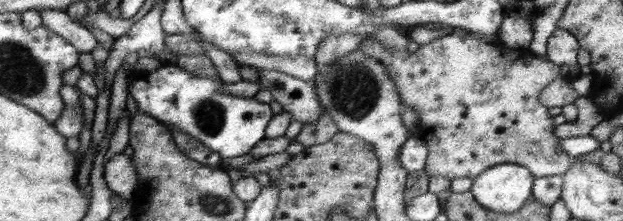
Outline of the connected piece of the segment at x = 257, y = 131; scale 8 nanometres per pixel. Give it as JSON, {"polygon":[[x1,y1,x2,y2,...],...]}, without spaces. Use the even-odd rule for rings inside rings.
{"polygon":[[171,59,155,72,142,74,133,85,129,85,128,93,143,114,153,117,161,124,171,124,190,137,198,140,210,150,217,152,221,158,241,157,249,154,267,137,268,124,276,117,271,105,255,100,255,97,231,96,224,87,226,84,219,75,215,78,193,76,191,72,179,68]]}

